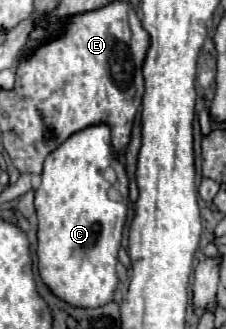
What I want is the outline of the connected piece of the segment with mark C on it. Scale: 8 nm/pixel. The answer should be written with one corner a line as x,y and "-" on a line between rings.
107,125
87,127
73,133
63,145
47,155
41,175
41,185
35,191
37,211
37,253
39,275
45,285
63,301
75,307
99,307
113,299
117,289
117,251
121,247
121,233
127,219
127,173
111,149
111,133

